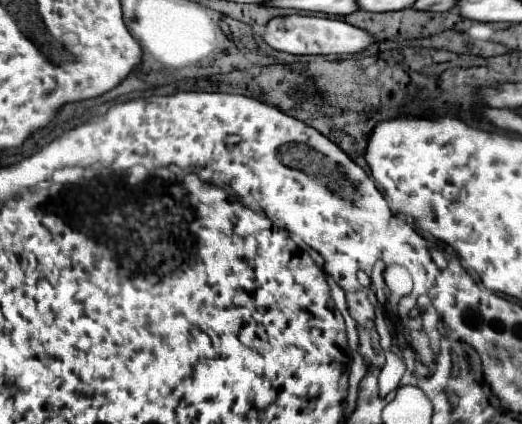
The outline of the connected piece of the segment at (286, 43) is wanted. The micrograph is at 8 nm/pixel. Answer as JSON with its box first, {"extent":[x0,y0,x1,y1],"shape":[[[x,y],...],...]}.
{"extent":[262,16,374,54],"shape":[[[282,16],[272,18],[266,24],[266,32],[262,34],[264,42],[274,50],[290,52],[290,54],[360,54],[370,44],[374,44],[374,36],[368,30],[352,26],[344,20],[336,18],[320,18],[320,16]]]}

